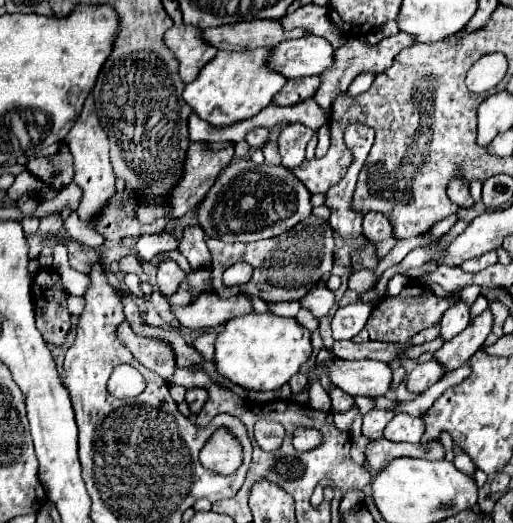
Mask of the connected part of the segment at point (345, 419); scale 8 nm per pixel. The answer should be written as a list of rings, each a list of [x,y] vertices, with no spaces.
[[[356,406],[350,408],[350,410],[344,412],[344,414],[334,414],[334,424],[336,424],[340,430],[348,432],[348,430],[350,430],[350,424],[352,424],[352,420],[354,420],[356,414],[358,414],[358,408],[356,408]]]

